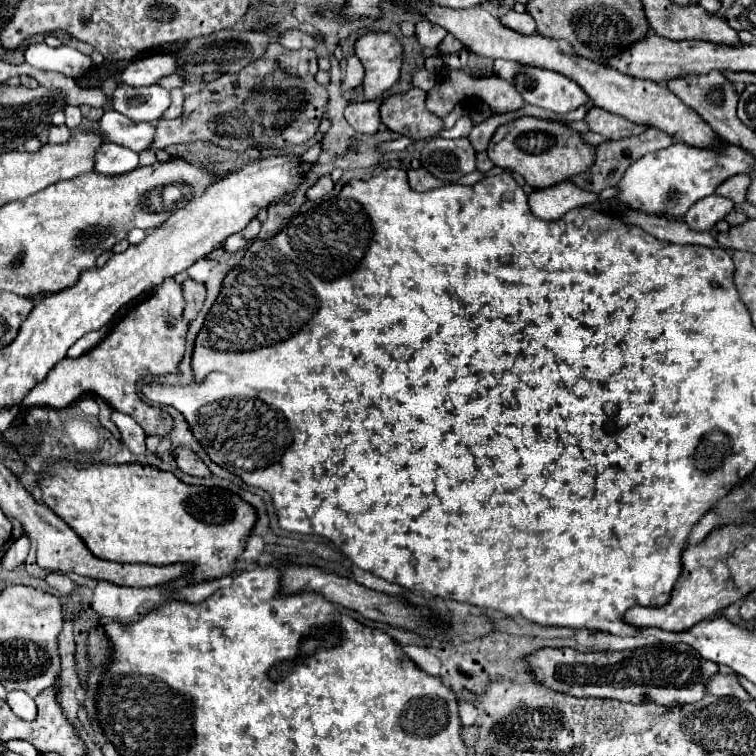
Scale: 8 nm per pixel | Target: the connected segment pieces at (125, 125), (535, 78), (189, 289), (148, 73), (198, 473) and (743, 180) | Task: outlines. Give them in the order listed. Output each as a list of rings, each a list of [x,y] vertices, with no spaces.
[[[113,109],[105,111],[99,119],[97,131],[105,143],[117,143],[133,149],[135,153],[147,149],[151,145],[151,137],[155,137],[155,127],[151,123],[135,123]]]
[[[525,67],[515,79],[515,87],[527,103],[553,113],[569,113],[589,101],[587,93],[575,81],[537,67]]]
[[[185,279],[181,283],[181,287],[183,287],[183,297],[185,297],[183,317],[189,323],[189,321],[195,319],[195,315],[199,313],[199,309],[205,303],[205,285],[201,285],[197,281],[191,281],[191,279]]]
[[[149,55],[149,57],[133,61],[119,75],[119,83],[125,83],[129,87],[155,85],[161,77],[171,75],[175,71],[177,71],[177,63],[171,55]]]
[[[175,449],[175,457],[177,457],[177,465],[183,473],[187,475],[193,475],[193,477],[209,477],[211,471],[207,469],[207,465],[189,449]]]
[[[741,173],[741,175],[733,175],[729,179],[725,179],[719,187],[717,187],[717,195],[723,195],[723,197],[729,197],[735,205],[743,203],[745,201],[745,195],[747,195],[747,185],[751,183],[751,177],[747,173]]]

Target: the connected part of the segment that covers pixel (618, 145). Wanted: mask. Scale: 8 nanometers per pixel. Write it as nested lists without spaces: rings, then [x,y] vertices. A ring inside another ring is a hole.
[[[645,129],[641,135],[633,135],[633,137],[617,139],[617,141],[599,143],[599,145],[595,147],[595,161],[593,161],[593,165],[591,165],[587,171],[583,171],[583,173],[573,175],[571,181],[573,181],[575,185],[587,189],[587,191],[599,193],[599,191],[603,191],[605,187],[615,187],[615,185],[621,181],[625,169],[627,169],[633,161],[641,159],[645,153],[659,151],[659,149],[669,147],[669,145],[671,145],[671,139],[667,137],[667,133],[659,133],[659,129]]]

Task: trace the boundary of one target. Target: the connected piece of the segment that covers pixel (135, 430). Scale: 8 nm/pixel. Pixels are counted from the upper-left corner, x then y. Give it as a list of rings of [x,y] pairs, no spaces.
[[[113,411],[111,421],[121,431],[121,441],[129,447],[129,451],[137,457],[143,457],[145,455],[145,431],[135,423],[135,419],[129,417],[127,413]]]

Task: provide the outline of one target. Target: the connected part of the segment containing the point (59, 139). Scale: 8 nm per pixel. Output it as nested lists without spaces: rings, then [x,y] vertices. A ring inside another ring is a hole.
[[[51,125],[49,127],[49,143],[65,143],[65,141],[69,141],[69,137],[71,137],[71,131],[65,127],[65,125],[61,125],[61,127],[55,127],[55,125]]]

